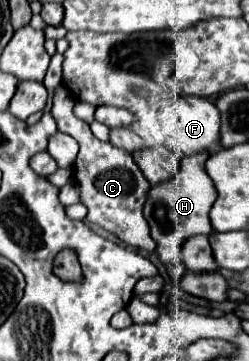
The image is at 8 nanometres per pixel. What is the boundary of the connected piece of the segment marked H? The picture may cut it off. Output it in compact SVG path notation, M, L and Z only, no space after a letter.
M183 157L179 173L171 181L163 185L155 185L149 191L149 197L145 203L145 219L149 223L151 237L157 243L155 251L167 267L183 263L179 257L179 251L189 237L211 233L209 209L215 203L217 191L205 171L205 161L207 161L205 157Z

